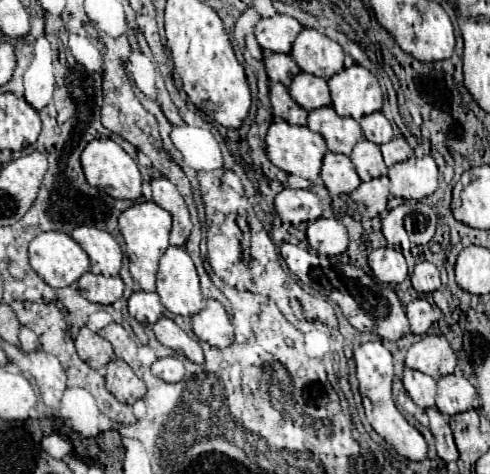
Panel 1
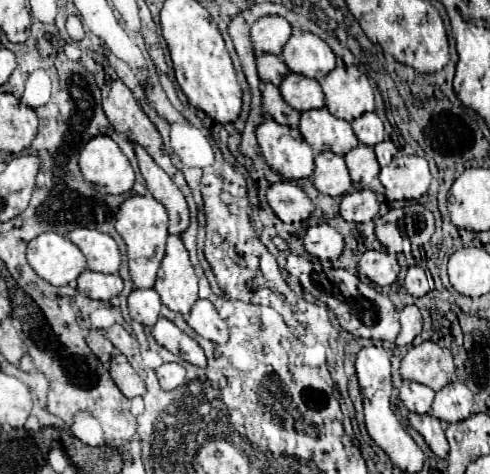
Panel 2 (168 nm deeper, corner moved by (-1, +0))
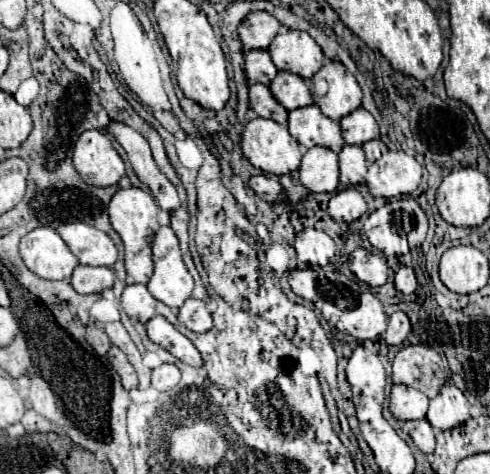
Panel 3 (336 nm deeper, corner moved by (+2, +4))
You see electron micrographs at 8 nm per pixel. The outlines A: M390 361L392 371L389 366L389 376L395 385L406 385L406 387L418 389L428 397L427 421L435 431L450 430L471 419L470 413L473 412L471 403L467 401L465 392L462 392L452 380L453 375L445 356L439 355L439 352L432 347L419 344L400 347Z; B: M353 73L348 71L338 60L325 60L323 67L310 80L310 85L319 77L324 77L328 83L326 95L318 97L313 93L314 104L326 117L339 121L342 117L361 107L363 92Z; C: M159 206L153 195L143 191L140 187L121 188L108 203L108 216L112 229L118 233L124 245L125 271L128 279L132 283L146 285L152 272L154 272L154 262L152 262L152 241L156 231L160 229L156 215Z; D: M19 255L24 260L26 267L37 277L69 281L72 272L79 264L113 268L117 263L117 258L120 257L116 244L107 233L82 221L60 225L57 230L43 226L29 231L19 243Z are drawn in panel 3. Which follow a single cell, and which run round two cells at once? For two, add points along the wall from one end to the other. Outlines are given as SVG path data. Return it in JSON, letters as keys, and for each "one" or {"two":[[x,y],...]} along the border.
{"A":{"two":[[452,380],[447,381],[429,400]]},"B":"one","C":"one","D":{"two":[[57,230],[67,248],[80,263]]}}

